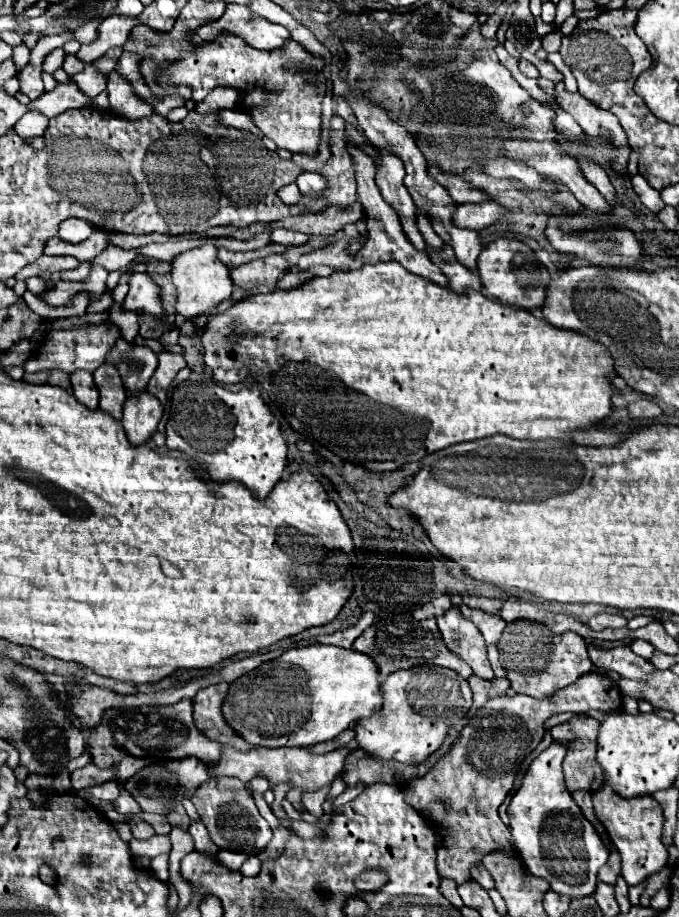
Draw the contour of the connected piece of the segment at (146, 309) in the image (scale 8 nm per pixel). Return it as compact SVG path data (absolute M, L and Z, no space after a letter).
M136 272L136 274L130 276L128 286L130 286L130 290L124 298L122 310L130 310L130 312L138 314L140 308L142 308L142 314L156 316L164 322L166 314L164 314L164 308L162 308L162 302L160 302L158 286L152 282L152 276L148 276L144 272Z

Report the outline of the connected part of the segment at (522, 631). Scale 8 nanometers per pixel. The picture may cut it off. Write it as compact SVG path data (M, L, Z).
M516 620L506 624L496 646L500 652L500 662L508 672L512 690L532 698L548 698L592 670L588 644L582 636L576 632L554 634L546 626L532 620Z

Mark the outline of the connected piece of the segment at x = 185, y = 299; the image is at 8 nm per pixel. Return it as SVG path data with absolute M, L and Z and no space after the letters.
M204 244L200 248L188 250L178 254L172 260L172 282L178 290L178 302L176 302L176 312L182 314L184 318L196 318L200 314L206 314L220 302L232 296L234 282L230 278L230 270L226 264L218 260L218 250L212 244Z

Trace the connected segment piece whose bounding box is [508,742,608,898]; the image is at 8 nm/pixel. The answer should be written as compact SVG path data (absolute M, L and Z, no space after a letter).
M552 742L538 758L532 760L520 788L508 804L508 816L516 850L520 852L526 868L534 876L548 880L554 892L580 898L596 890L596 874L598 868L608 860L608 848L600 840L594 826L584 818L564 784L564 756L564 744Z

